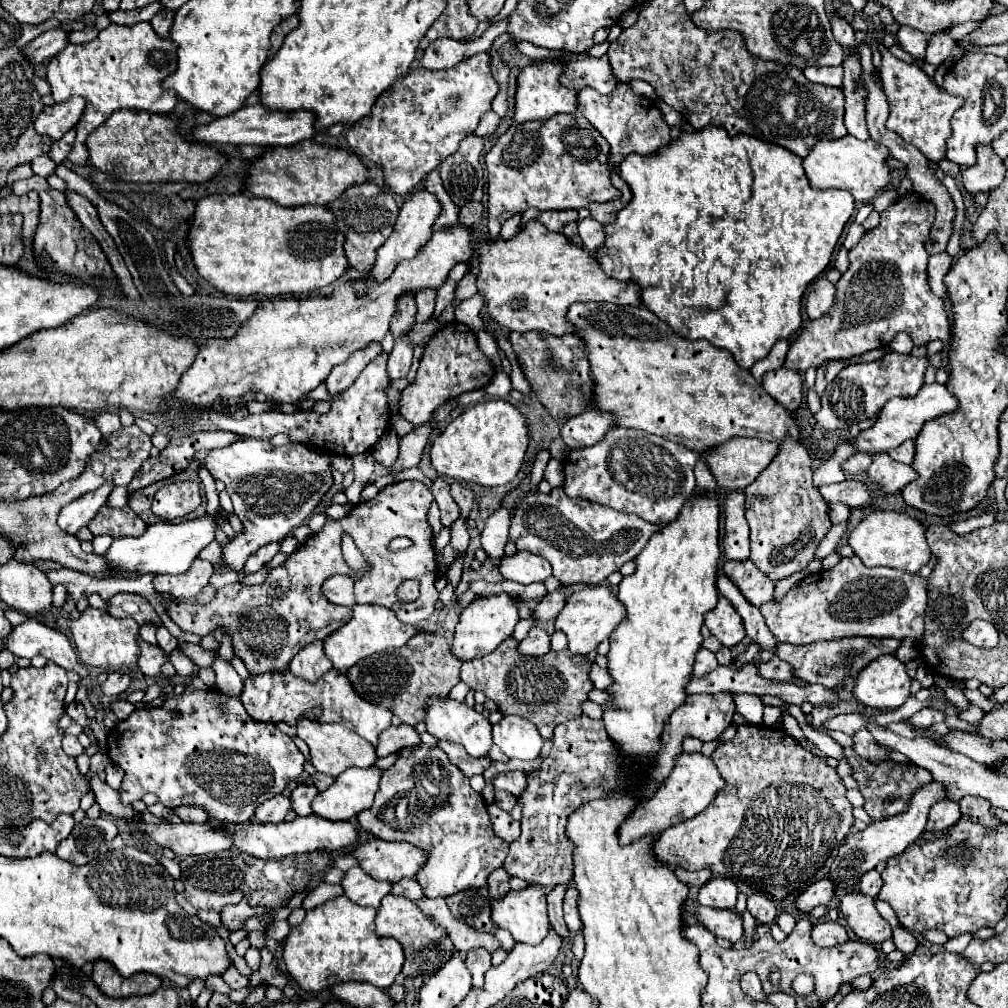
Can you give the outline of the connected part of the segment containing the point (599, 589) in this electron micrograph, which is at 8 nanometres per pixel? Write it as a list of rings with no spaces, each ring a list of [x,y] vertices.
[[[608,584],[584,586],[570,596],[566,608],[562,608],[562,612],[558,614],[556,630],[562,630],[568,636],[568,648],[572,654],[584,656],[590,650],[596,650],[598,644],[616,630],[616,626],[624,618],[624,612],[624,604],[618,600],[618,596],[610,590]]]

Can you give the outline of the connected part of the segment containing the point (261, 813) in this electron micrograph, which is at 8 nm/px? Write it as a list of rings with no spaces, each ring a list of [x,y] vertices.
[[[274,796],[270,800],[266,800],[266,804],[262,804],[258,808],[258,812],[254,814],[254,820],[258,822],[282,822],[284,816],[292,810],[292,800],[290,796]]]

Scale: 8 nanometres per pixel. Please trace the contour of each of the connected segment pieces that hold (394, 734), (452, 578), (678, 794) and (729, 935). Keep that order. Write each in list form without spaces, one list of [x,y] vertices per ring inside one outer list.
[[[400,724],[400,726],[390,726],[386,732],[382,732],[380,742],[376,746],[376,754],[378,758],[388,756],[388,754],[396,754],[400,748],[406,746],[414,746],[420,742],[420,734],[408,726],[408,724]]]
[[[458,556],[458,558],[454,560],[454,564],[452,564],[452,568],[450,568],[448,574],[446,574],[448,582],[454,584],[454,586],[458,586],[458,582],[460,582],[460,576],[462,576],[462,562],[464,562],[464,556]]]
[[[682,752],[678,756],[670,776],[658,786],[654,796],[650,800],[644,800],[644,804],[640,804],[632,812],[632,816],[622,824],[620,844],[626,846],[646,834],[660,834],[670,824],[678,824],[682,820],[694,818],[696,814],[706,810],[714,802],[714,798],[722,790],[722,786],[724,786],[724,778],[720,776],[712,758],[706,758],[700,752]]]
[[[696,908],[696,918],[704,924],[714,936],[722,936],[730,942],[738,942],[742,938],[742,916],[734,910],[718,910],[718,908]]]

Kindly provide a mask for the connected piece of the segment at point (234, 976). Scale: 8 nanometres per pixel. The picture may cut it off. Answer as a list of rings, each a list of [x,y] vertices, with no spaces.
[[[228,966],[226,972],[222,974],[222,980],[224,980],[232,990],[238,990],[238,988],[242,988],[242,986],[248,984],[248,978],[242,976],[242,974],[236,970],[236,966]]]

